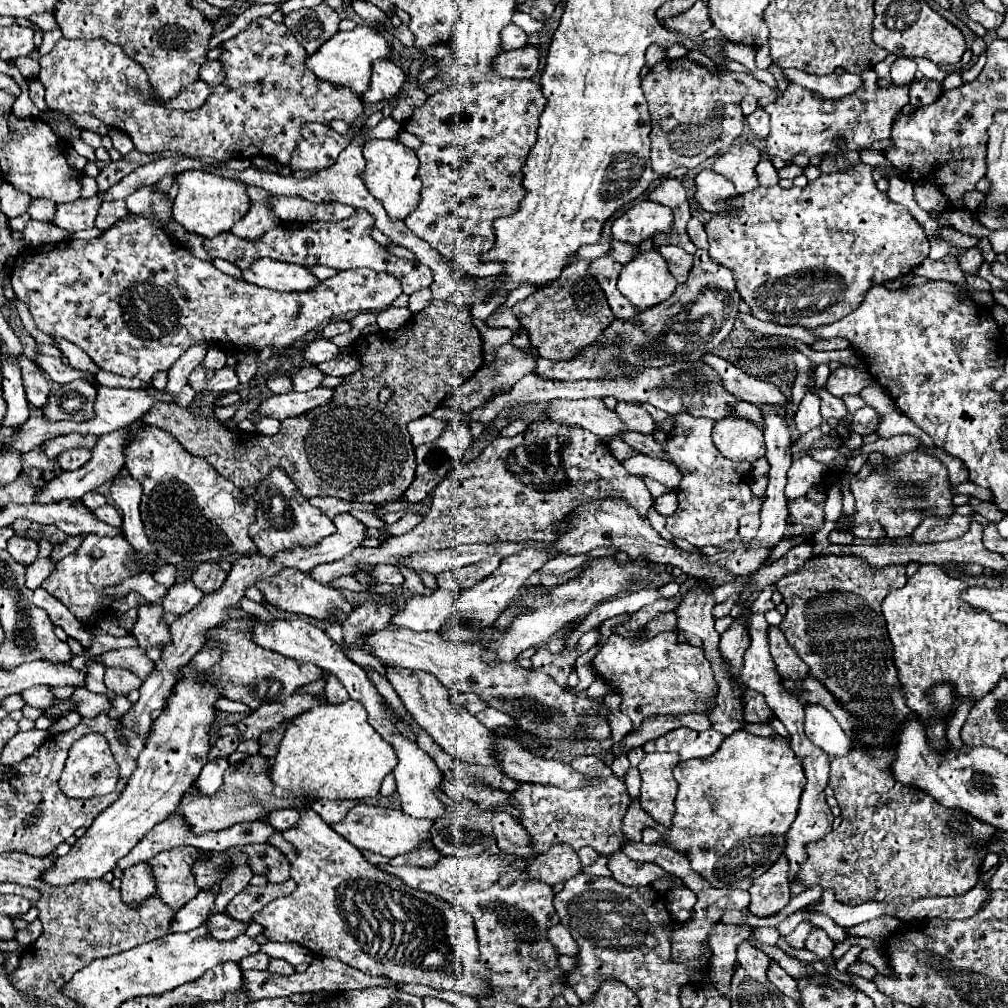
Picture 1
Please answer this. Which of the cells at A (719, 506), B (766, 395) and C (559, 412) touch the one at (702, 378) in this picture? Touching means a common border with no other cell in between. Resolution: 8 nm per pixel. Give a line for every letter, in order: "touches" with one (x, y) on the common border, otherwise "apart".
A: touches (695, 416)
B: touches (725, 387)
C: touches (576, 398)

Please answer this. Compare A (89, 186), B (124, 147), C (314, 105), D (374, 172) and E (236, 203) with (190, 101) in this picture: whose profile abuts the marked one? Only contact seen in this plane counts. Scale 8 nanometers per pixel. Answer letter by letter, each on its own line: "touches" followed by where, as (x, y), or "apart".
A: apart
B: apart
C: touches (188, 110)
D: apart
E: apart

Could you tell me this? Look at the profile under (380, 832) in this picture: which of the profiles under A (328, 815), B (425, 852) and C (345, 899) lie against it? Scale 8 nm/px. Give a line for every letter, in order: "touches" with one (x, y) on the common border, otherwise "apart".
A: touches (346, 814)
B: touches (411, 851)
C: touches (346, 839)

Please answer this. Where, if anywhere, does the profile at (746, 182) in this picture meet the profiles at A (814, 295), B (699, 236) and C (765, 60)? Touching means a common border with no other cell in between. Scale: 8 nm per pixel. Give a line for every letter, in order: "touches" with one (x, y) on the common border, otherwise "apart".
A: touches (749, 191)
B: apart
C: apart

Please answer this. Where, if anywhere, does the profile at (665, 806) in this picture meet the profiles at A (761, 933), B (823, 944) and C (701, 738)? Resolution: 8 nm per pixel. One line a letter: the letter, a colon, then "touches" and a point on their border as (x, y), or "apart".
A: apart
B: apart
C: touches (666, 751)

